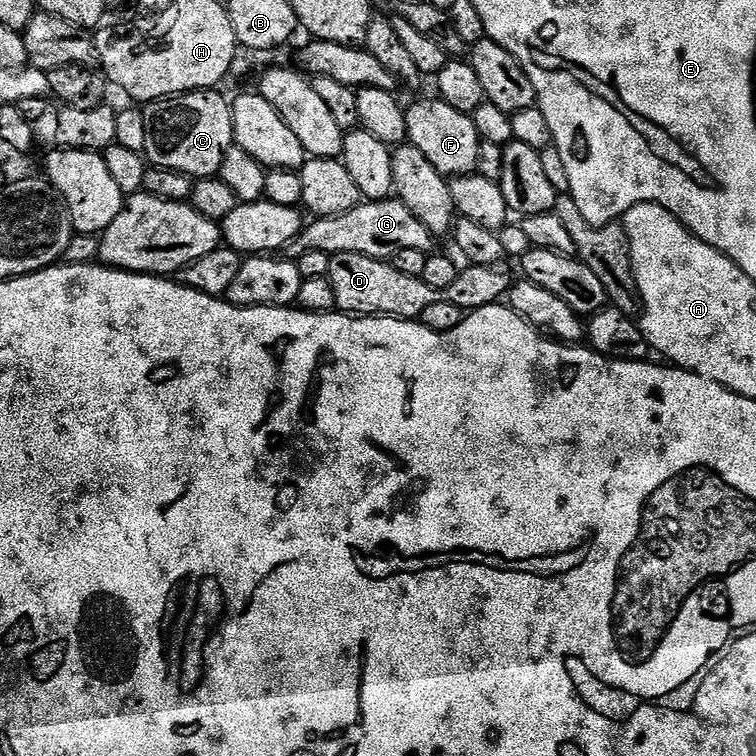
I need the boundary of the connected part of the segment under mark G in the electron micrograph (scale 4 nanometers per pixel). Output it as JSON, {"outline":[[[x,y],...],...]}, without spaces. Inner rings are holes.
{"outline":[[[364,200],[346,214],[322,216],[305,223],[300,232],[289,242],[286,252],[289,257],[298,258],[310,250],[322,250],[334,257],[340,254],[362,254],[372,259],[391,261],[398,250],[422,250],[431,253],[434,237],[400,200]]]}

